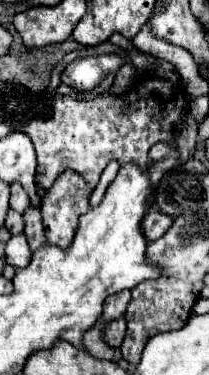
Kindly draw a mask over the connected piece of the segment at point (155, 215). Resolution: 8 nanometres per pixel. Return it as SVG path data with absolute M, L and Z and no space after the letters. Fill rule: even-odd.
M152 206L148 210L148 216L144 216L140 222L140 228L146 240L158 240L170 226L172 226L172 218L164 216L156 206Z

